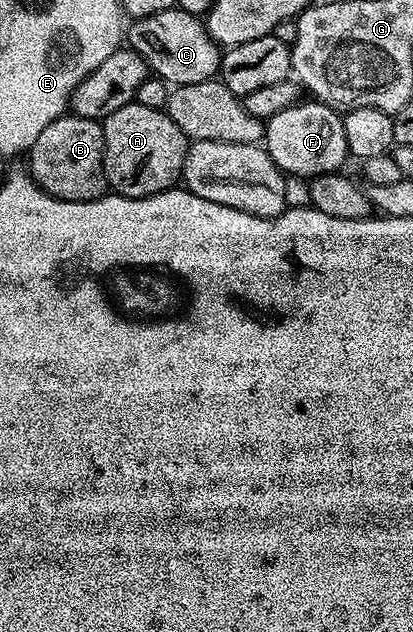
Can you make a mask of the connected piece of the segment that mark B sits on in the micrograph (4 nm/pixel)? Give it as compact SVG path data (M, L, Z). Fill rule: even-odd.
M66 114L35 138L33 147L27 153L27 171L34 182L47 194L67 202L87 202L100 200L106 195L105 167L105 130L102 121Z

